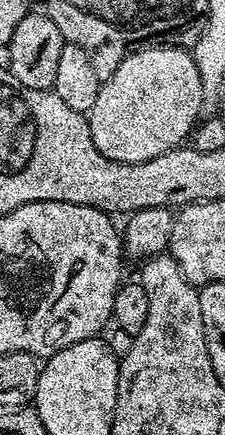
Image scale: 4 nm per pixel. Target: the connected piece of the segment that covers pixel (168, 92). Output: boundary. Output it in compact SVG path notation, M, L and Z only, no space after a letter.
M149 44L134 49L119 64L119 68L115 68L112 76L102 81L99 96L95 96L95 104L87 115L91 140L103 156L116 162L142 162L163 156L163 152L178 149L184 143L181 141L192 135L201 116L201 98L203 91L199 68L188 49L164 44Z

